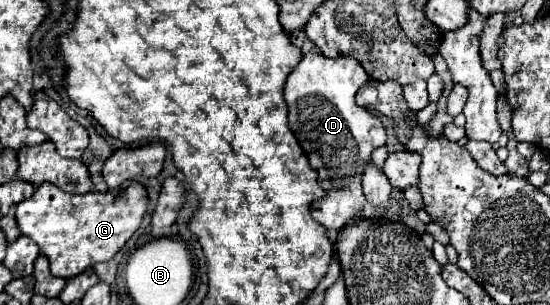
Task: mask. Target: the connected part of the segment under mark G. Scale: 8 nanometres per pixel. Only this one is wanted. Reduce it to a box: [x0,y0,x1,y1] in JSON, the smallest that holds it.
[16,181,148,279]

